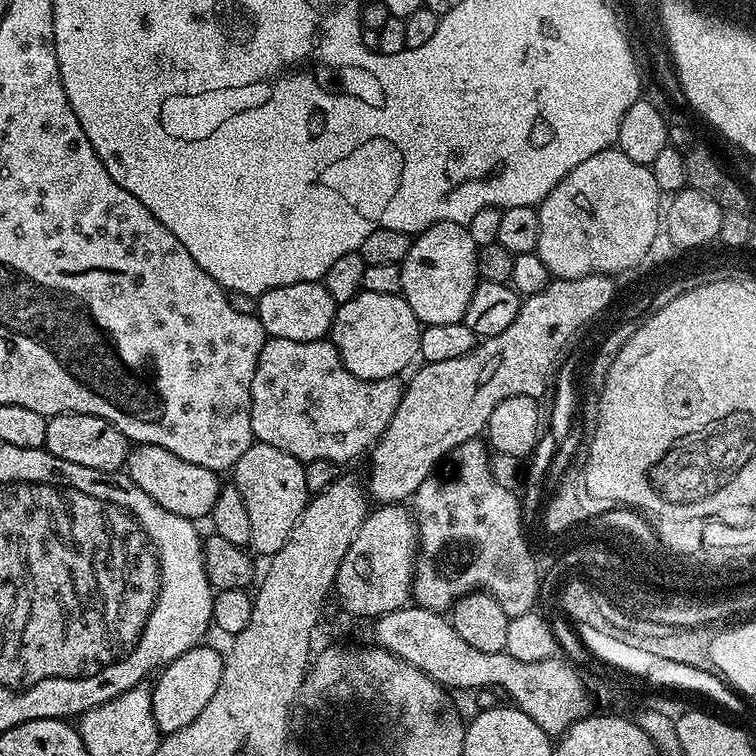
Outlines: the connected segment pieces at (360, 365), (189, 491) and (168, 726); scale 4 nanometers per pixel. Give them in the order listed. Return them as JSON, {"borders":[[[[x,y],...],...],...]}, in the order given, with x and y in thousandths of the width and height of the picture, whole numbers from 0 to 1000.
{"borders":[[[[479,384],[468,394],[463,394],[463,399],[446,406],[437,448],[463,495],[480,503],[517,503],[528,499],[528,492],[538,493],[546,485],[545,475],[549,478],[556,468],[557,438],[556,423],[548,415],[548,410],[542,410],[533,390],[489,389]]],[[[183,587],[169,594],[167,628],[214,675],[225,675],[225,680],[235,680],[255,690],[279,684],[283,664],[288,664],[288,653],[294,644],[292,631],[272,616],[257,616],[246,611],[246,606],[235,606],[235,601],[225,601],[225,595],[214,595],[214,590]]],[[[261,854],[246,860],[239,868],[218,878],[205,896],[206,906],[200,906],[198,914],[204,955],[213,970],[234,968],[241,966],[241,960],[251,960],[251,955],[257,955],[257,950],[267,944],[272,929],[278,929],[283,913],[288,913],[288,901],[294,897],[296,885],[296,868],[286,857],[270,856]]]]}

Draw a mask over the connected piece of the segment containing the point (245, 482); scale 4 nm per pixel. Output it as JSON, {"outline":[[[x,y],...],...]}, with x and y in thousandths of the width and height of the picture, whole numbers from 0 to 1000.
{"outline":[[[336,585],[325,601],[315,606],[304,630],[306,639],[320,653],[320,664],[325,664],[325,676],[331,679],[332,729],[345,730],[349,738],[358,738],[368,728],[373,728],[373,722],[378,722],[378,712],[384,712],[384,701],[389,701],[389,690],[394,690],[410,660],[402,614],[378,601],[378,595],[368,595],[368,590]]]}

